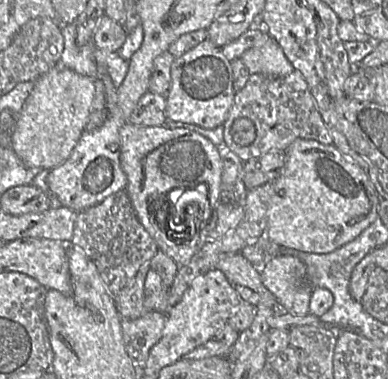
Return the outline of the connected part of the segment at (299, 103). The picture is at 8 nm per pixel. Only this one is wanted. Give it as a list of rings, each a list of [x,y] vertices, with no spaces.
[[[299,71],[280,78],[251,74],[245,87],[235,94],[228,117],[223,124],[225,146],[234,152],[243,163],[272,151],[285,151],[296,139],[310,139],[324,145],[332,144],[330,129],[325,124],[308,84]]]

